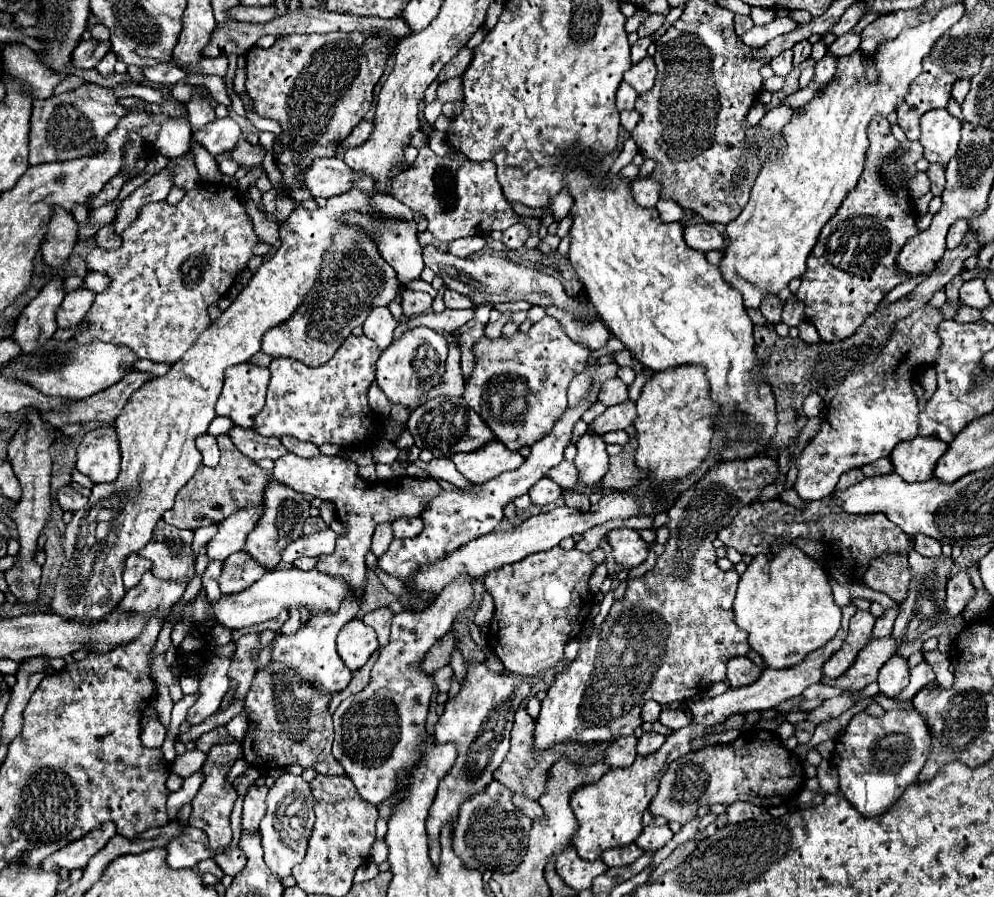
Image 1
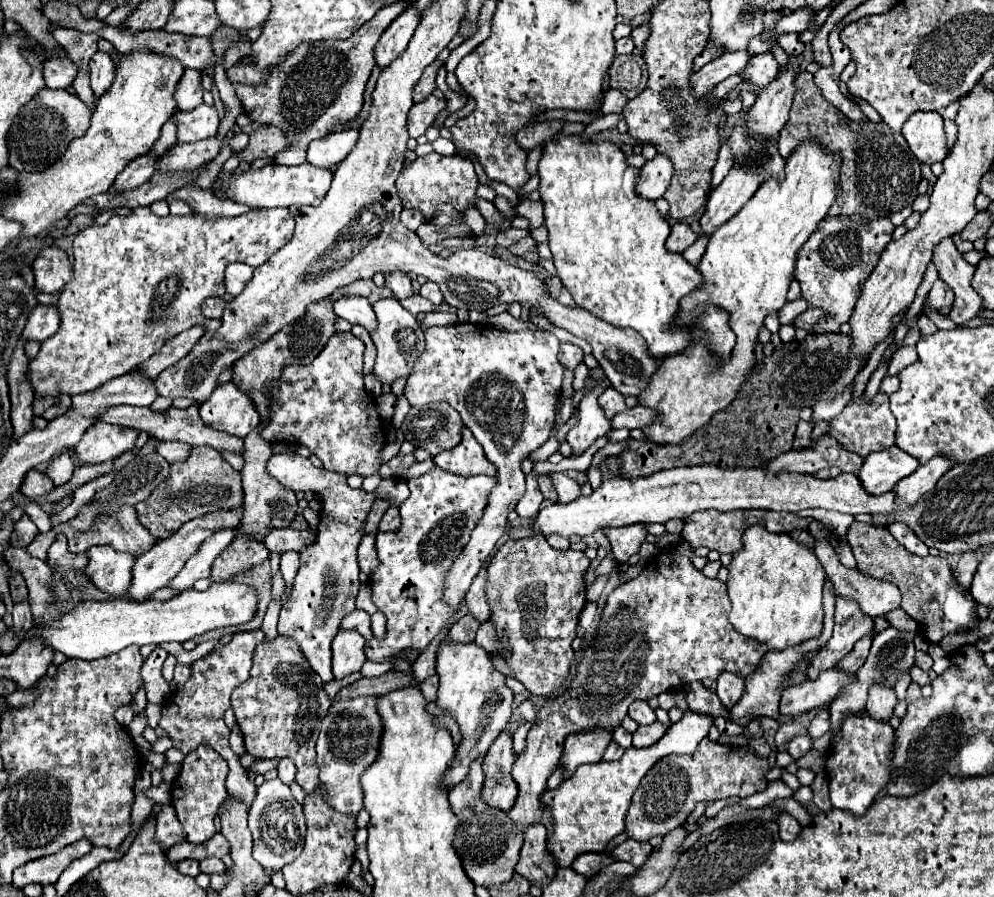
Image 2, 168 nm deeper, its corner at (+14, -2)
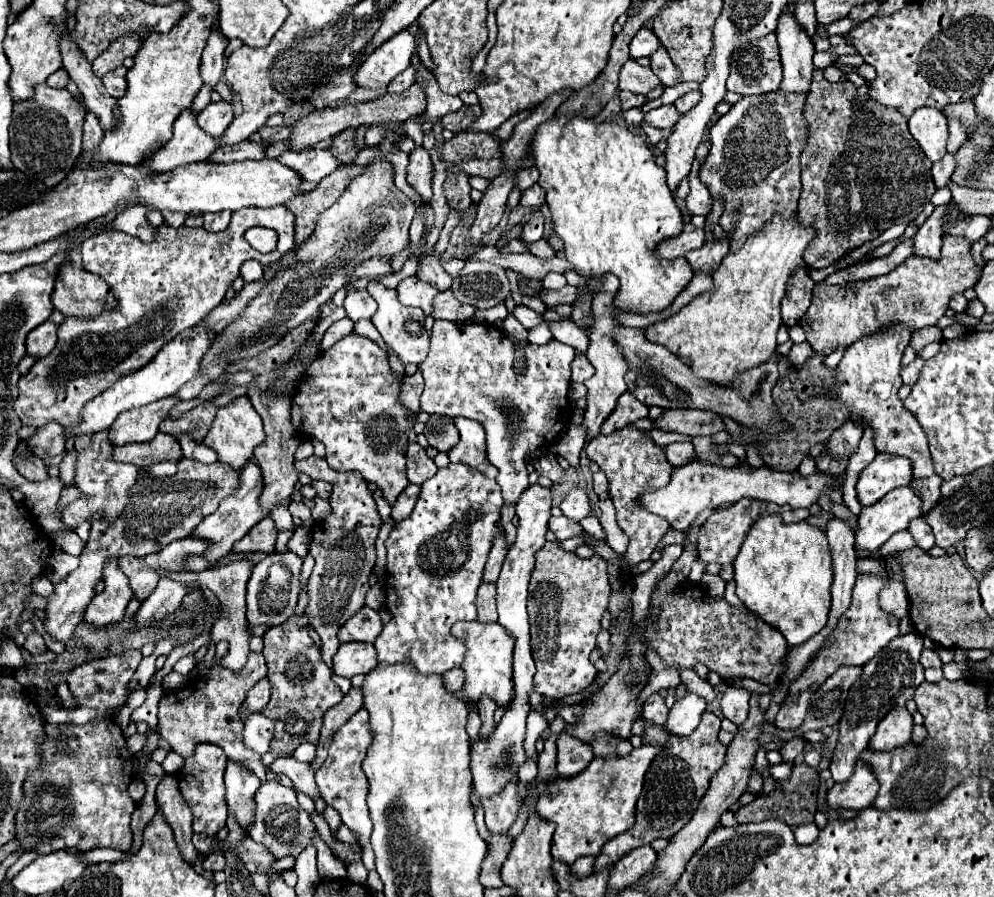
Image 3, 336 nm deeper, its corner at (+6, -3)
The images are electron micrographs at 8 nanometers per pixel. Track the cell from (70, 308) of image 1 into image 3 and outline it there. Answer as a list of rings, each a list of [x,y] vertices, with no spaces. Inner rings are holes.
[[[47,320],[29,332],[25,346],[29,356],[43,358],[53,350],[55,344],[57,344],[57,326],[51,320]]]

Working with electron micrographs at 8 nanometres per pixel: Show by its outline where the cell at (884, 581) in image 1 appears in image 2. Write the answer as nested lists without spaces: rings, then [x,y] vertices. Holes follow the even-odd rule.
[[[853,523],[847,529],[847,541],[857,559],[857,571],[875,579],[895,583],[901,591],[901,609],[923,623],[923,633],[929,643],[939,643],[947,633],[967,631],[971,621],[975,621],[977,603],[971,593],[959,587],[951,575],[951,567],[943,557],[917,557],[899,545],[885,527],[871,527],[865,523]]]

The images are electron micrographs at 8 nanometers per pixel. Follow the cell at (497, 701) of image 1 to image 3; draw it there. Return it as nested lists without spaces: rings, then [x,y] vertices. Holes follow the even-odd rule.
[[[471,620],[471,622],[457,622],[453,626],[453,634],[465,642],[467,646],[467,656],[461,664],[461,668],[465,670],[465,686],[463,686],[463,694],[469,698],[469,702],[477,702],[483,694],[491,696],[497,706],[507,706],[513,700],[513,668],[511,668],[511,658],[513,658],[513,646],[515,640],[509,632],[505,632],[505,628],[501,628],[501,624],[491,622],[479,622],[479,620]]]

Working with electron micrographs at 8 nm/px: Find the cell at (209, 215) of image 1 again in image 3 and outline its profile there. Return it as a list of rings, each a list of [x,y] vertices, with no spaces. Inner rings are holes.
[[[243,208],[241,212],[233,212],[231,224],[223,232],[207,232],[203,228],[171,228],[167,224],[159,226],[159,234],[155,242],[145,244],[135,236],[123,232],[101,232],[81,244],[83,268],[101,276],[113,290],[117,298],[117,308],[113,312],[103,312],[93,318],[65,318],[65,322],[57,330],[57,346],[45,358],[39,358],[29,374],[19,378],[19,396],[13,402],[13,410],[19,416],[23,426],[41,428],[47,422],[59,422],[63,428],[81,422],[81,408],[99,396],[103,390],[111,388],[119,378],[143,368],[153,356],[173,340],[183,330],[199,324],[215,306],[219,306],[225,298],[227,288],[239,276],[239,268],[245,260],[259,260],[263,266],[269,266],[277,258],[281,258],[287,250],[295,248],[295,216],[287,208]],[[253,228],[271,228],[279,234],[277,248],[269,254],[257,252],[243,234]]]

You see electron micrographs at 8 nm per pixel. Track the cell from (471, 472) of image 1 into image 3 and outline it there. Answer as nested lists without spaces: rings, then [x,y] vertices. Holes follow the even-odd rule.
[[[457,416],[455,426],[457,426],[461,438],[459,438],[457,446],[447,452],[449,460],[469,464],[471,468],[477,468],[479,472],[485,472],[485,476],[495,478],[497,468],[487,460],[487,454],[485,454],[485,430],[481,428],[481,424],[477,424],[475,420]]]

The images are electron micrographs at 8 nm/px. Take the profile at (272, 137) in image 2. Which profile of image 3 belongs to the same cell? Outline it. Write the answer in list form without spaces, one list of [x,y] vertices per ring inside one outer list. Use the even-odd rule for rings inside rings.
[[[413,84],[409,90],[405,90],[401,94],[389,94],[387,92],[381,98],[367,102],[367,104],[347,104],[341,108],[315,110],[309,116],[305,116],[293,124],[293,132],[289,136],[291,150],[295,150],[295,152],[307,150],[309,146],[315,146],[321,140],[337,136],[337,132],[343,132],[347,128],[359,128],[363,124],[403,124],[405,120],[421,114],[425,110],[425,106],[427,106],[427,100],[425,100],[423,88],[419,84]]]

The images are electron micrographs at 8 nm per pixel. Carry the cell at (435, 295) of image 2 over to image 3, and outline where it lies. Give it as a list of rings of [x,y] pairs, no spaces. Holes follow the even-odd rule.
[[[431,248],[423,258],[419,258],[419,262],[421,262],[421,266],[417,268],[417,274],[415,274],[419,280],[435,284],[441,292],[451,286],[453,278],[439,264],[439,254],[435,252],[435,248]]]

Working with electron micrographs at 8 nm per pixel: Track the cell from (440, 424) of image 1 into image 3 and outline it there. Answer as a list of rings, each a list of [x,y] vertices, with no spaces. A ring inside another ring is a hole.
[[[433,414],[431,420],[425,424],[423,434],[427,436],[429,444],[433,448],[437,448],[439,452],[449,452],[449,448],[453,448],[459,440],[459,432],[453,424],[453,418],[449,418],[449,416]]]

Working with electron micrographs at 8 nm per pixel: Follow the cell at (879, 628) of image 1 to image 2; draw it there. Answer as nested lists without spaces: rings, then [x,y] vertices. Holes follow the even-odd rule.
[[[865,635],[865,639],[857,641],[855,647],[853,647],[853,651],[851,651],[849,655],[845,655],[845,659],[841,659],[841,663],[839,663],[837,667],[843,669],[843,671],[849,671],[849,673],[855,673],[855,671],[865,663],[865,659],[867,659],[867,655],[869,655],[871,637],[873,637],[873,635]]]

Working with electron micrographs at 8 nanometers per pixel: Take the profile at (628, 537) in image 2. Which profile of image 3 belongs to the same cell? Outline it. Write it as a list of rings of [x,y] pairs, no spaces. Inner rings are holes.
[[[629,424],[609,436],[593,438],[585,446],[585,452],[589,460],[595,462],[605,472],[609,480],[609,494],[617,510],[618,526],[621,526],[621,530],[631,538],[631,544],[625,552],[627,564],[639,564],[643,560],[649,560],[651,552],[657,548],[661,538],[667,534],[669,522],[661,516],[653,516],[651,512],[645,512],[645,508],[637,508],[637,496],[641,496],[645,488],[661,488],[669,484],[673,466],[665,458],[665,448],[657,446],[643,430]]]

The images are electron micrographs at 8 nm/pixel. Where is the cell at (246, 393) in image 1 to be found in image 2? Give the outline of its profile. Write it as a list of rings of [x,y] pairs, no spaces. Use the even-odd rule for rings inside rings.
[[[233,381],[221,383],[213,395],[199,405],[199,415],[213,429],[235,437],[247,437],[261,421],[251,395],[239,389]]]

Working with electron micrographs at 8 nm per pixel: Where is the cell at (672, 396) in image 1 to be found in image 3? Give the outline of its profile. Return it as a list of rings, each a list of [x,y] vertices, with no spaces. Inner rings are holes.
[[[773,216],[759,234],[747,238],[739,252],[729,252],[713,272],[715,286],[695,296],[669,320],[657,322],[645,330],[645,338],[661,342],[667,350],[683,358],[699,378],[731,384],[733,378],[749,368],[769,360],[777,350],[777,330],[781,326],[781,300],[787,278],[797,266],[803,266],[803,250],[815,232],[799,222],[799,216],[781,220]]]

